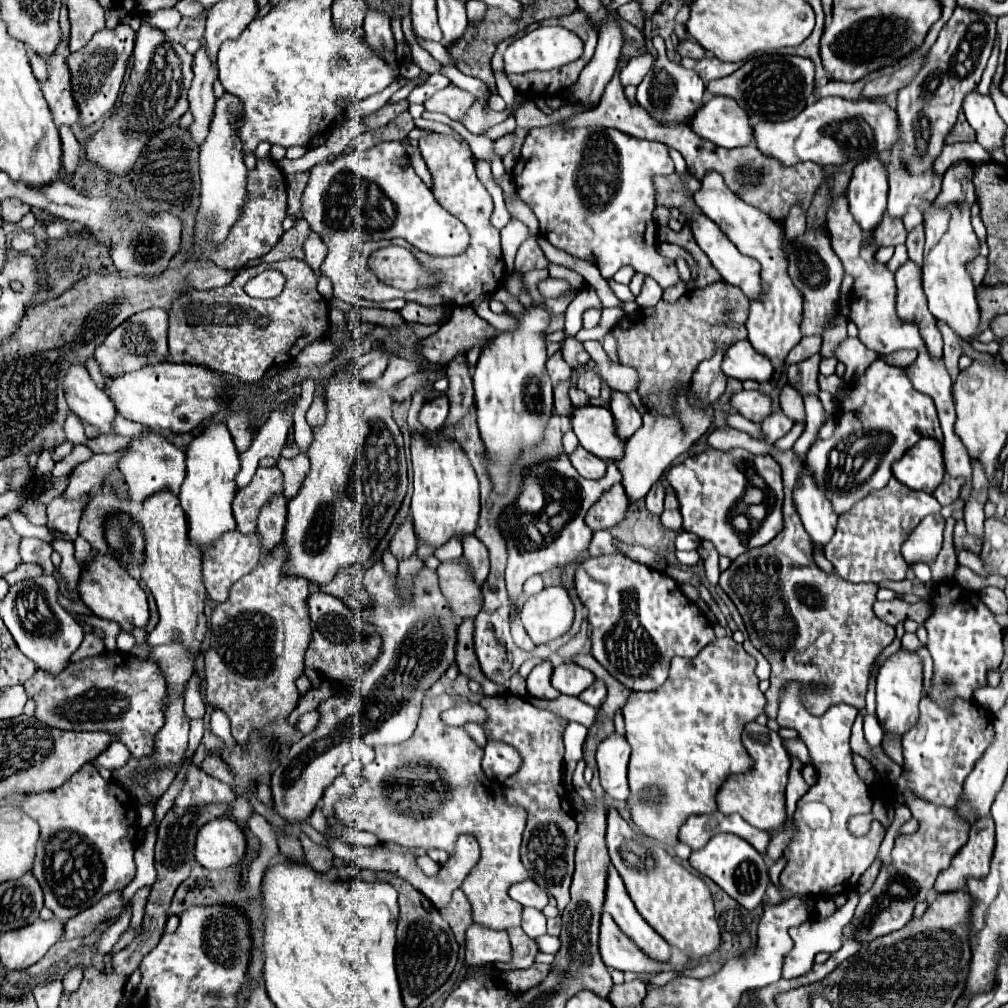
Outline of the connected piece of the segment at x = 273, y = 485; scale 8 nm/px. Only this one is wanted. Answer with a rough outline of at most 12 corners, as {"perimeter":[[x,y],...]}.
{"perimeter":[[258,467],[236,493],[234,517],[254,535],[258,515],[284,493],[278,467]]}

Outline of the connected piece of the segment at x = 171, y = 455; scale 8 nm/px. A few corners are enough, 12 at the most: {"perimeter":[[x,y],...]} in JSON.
{"perimeter":[[158,431],[122,459],[134,503],[180,493],[186,457]]}

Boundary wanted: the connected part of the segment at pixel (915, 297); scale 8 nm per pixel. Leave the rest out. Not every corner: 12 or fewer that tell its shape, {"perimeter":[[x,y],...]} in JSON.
{"perimeter":[[906,261],[896,271],[896,313],[916,323],[932,359],[942,337],[928,311],[920,269]]}

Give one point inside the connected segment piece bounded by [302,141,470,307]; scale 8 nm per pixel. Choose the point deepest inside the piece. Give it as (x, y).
(375, 194)

